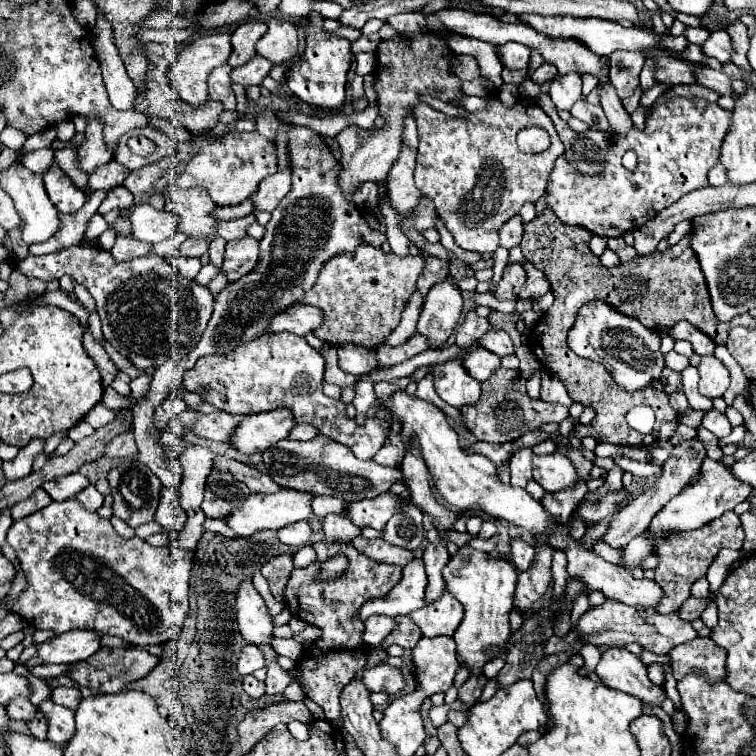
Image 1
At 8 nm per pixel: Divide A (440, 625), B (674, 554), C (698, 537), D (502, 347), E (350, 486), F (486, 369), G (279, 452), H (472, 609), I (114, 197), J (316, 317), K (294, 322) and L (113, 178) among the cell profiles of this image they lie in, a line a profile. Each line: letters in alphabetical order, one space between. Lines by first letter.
A
B C
D
E G
F
H
I
J K
L

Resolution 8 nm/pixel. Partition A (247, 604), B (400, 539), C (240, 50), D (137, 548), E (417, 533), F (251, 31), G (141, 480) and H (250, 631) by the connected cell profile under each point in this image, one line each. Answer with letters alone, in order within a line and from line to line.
A H
B E
C F
D
G

